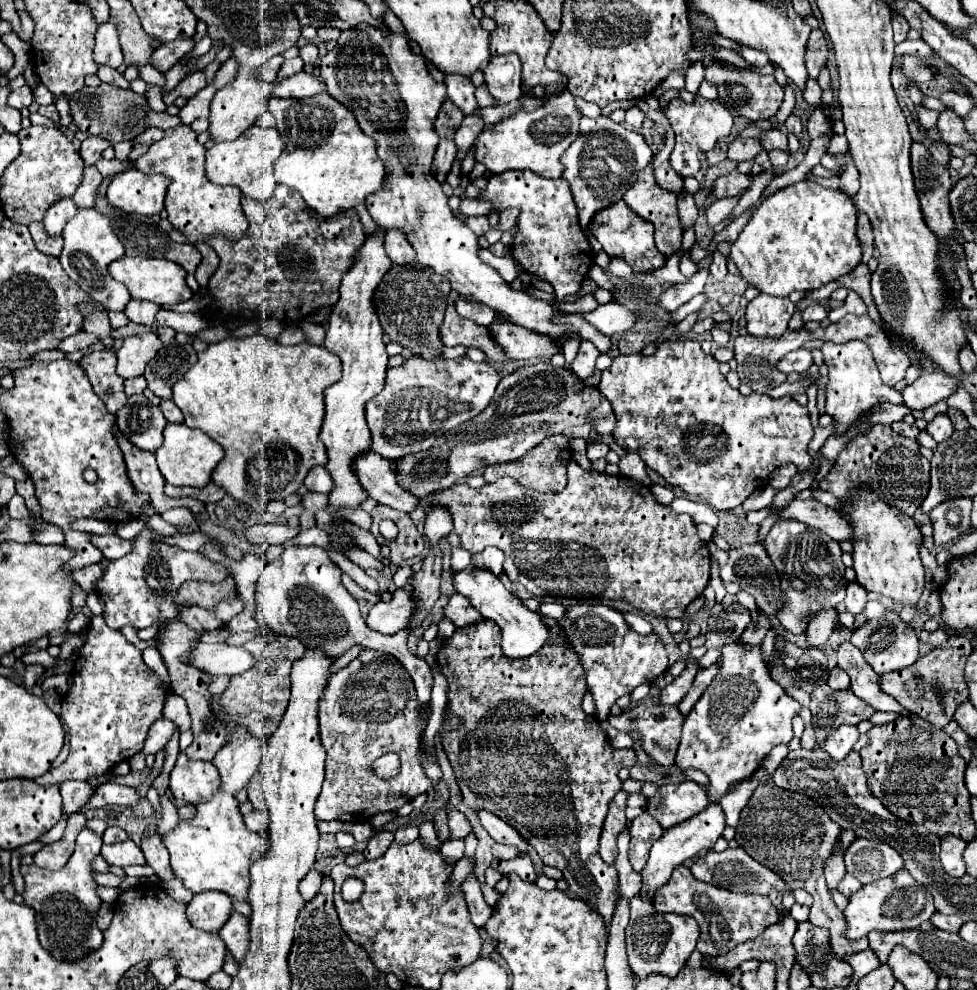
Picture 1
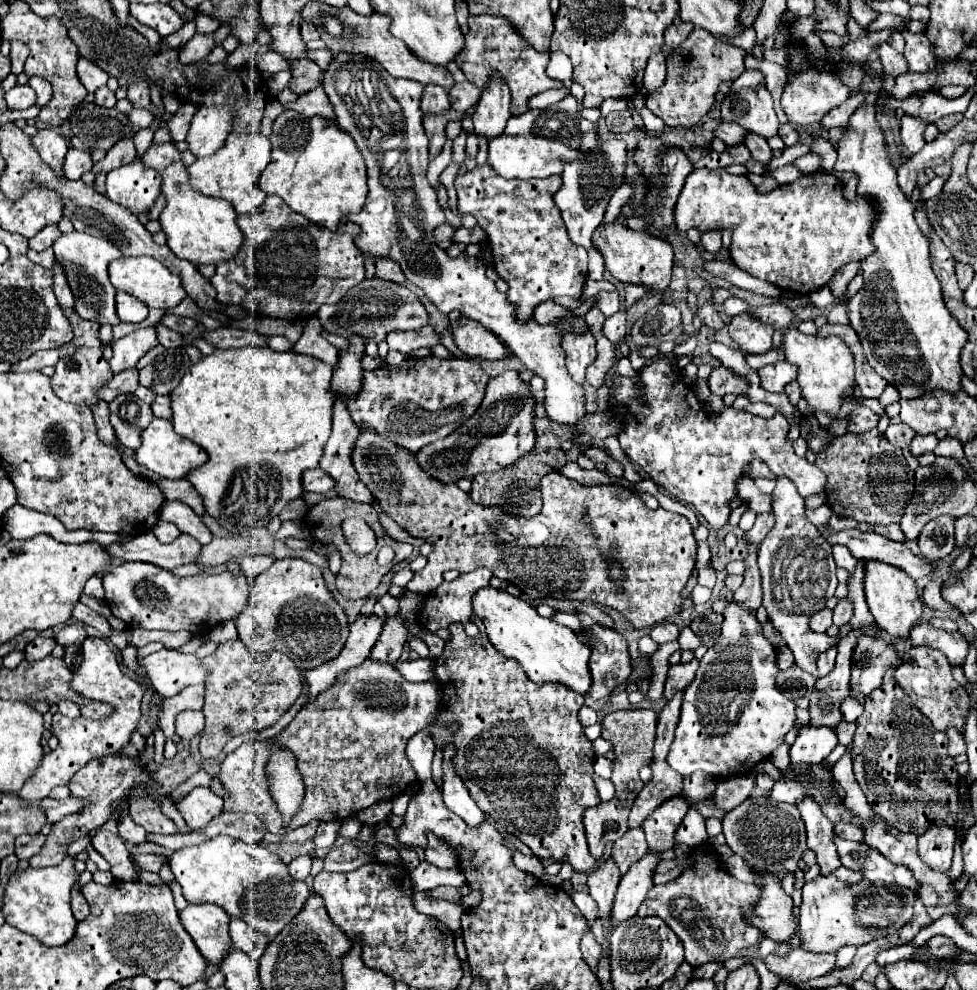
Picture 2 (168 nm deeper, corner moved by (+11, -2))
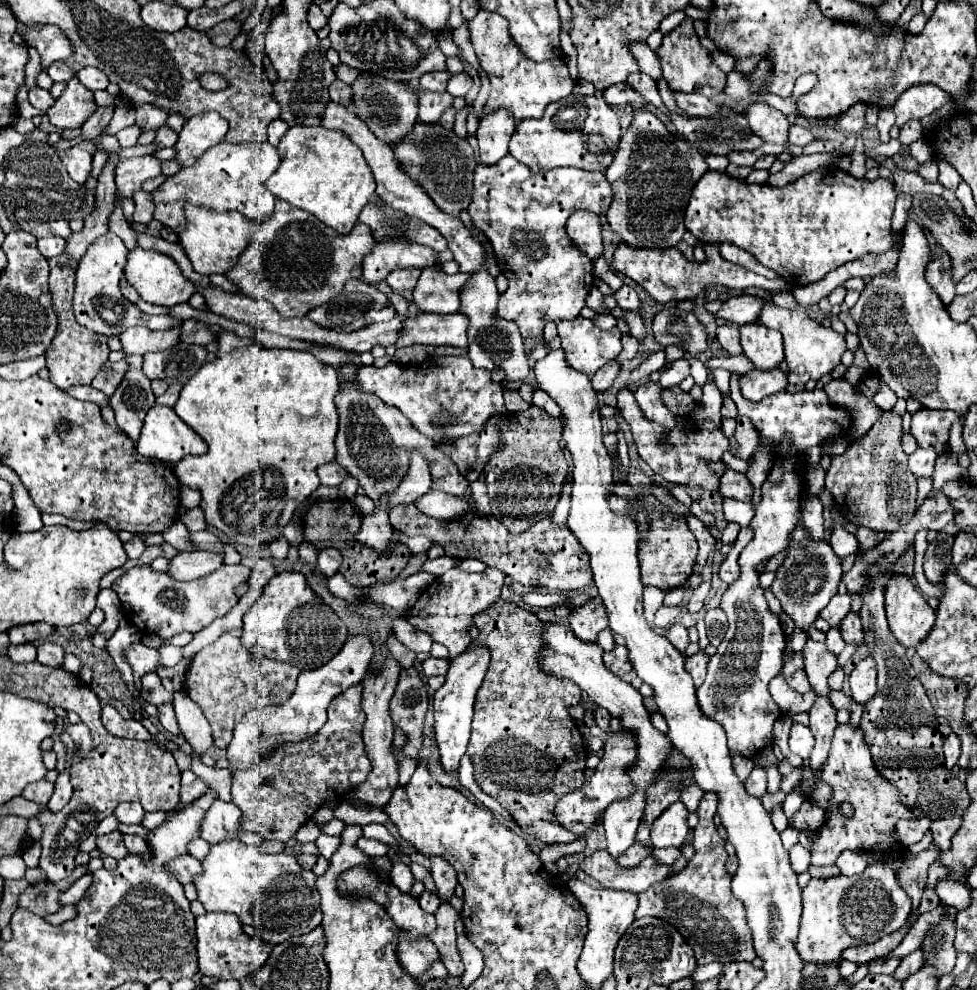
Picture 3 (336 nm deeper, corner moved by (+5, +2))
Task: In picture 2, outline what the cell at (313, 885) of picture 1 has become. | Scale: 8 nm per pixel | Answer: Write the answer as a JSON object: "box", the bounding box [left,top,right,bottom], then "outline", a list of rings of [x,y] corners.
{"box":[289,855,311,881],"outline":[[[303,855],[303,857],[295,857],[291,863],[289,863],[289,875],[297,881],[305,881],[311,873],[311,857],[309,855]]]}

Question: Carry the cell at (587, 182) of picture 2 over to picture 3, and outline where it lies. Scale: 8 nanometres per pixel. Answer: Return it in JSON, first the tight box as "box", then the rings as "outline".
{"box":[567,211,603,261],"outline":[[[575,211],[575,215],[571,215],[567,221],[567,235],[571,243],[577,245],[577,249],[589,259],[595,261],[597,257],[601,257],[603,243],[599,215],[589,211]]]}

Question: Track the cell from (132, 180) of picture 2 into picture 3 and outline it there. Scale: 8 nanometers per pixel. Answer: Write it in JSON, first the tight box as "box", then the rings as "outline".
{"box":[115,155,161,197],"outline":[[[153,155],[133,157],[119,161],[115,169],[115,183],[125,197],[131,197],[133,191],[141,189],[143,181],[157,175],[161,175],[161,161],[157,161]]]}

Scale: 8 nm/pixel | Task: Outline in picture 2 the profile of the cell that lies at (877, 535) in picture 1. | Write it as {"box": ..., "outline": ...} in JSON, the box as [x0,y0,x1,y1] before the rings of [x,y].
{"box":[863,559,923,637],"outline":[[[867,559],[863,569],[865,569],[865,579],[863,579],[865,599],[867,599],[869,611],[873,613],[877,625],[883,631],[887,631],[889,635],[907,637],[911,627],[919,621],[921,611],[923,611],[923,603],[921,603],[921,597],[919,597],[915,581],[903,569],[893,567],[889,563],[873,561],[873,559]]]}

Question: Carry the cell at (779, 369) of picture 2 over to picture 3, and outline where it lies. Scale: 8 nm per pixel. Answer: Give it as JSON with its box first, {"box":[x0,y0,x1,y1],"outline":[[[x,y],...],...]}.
{"box":[739,369,787,401],"outline":[[[781,369],[775,371],[749,371],[741,375],[739,379],[741,385],[741,395],[749,401],[759,401],[767,395],[785,391],[787,387],[787,373]]]}

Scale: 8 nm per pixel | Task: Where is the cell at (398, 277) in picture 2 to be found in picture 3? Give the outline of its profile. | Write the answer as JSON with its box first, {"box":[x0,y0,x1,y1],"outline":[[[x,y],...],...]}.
{"box":[385,269,421,291],"outline":[[[403,269],[403,271],[393,271],[385,281],[393,291],[405,291],[405,289],[415,289],[419,275],[421,269]]]}

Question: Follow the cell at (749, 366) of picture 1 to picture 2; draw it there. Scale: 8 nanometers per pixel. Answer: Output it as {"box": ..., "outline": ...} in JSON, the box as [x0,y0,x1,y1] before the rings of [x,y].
{"box":[709,365,749,397],"outline":[[[719,365],[709,375],[709,387],[711,387],[713,393],[723,397],[727,393],[735,393],[735,395],[745,393],[749,389],[749,383],[741,375],[737,375],[735,371],[731,371],[729,367]]]}

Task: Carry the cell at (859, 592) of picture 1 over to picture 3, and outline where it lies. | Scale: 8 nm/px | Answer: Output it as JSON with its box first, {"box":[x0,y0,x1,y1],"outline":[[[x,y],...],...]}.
{"box":[841,613,863,647],"outline":[[[849,613],[843,623],[841,623],[841,633],[845,643],[855,643],[859,647],[859,643],[863,643],[863,631],[861,631],[861,619],[857,613]]]}

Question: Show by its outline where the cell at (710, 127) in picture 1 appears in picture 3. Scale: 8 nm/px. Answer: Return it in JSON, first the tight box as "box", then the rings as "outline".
{"box":[655,17,727,99],"outline":[[[685,17],[685,21],[679,27],[675,27],[671,33],[667,33],[663,37],[661,47],[655,53],[661,59],[663,77],[669,81],[669,87],[673,91],[687,91],[687,93],[697,93],[699,91],[709,99],[715,99],[723,91],[727,75],[713,63],[707,49],[701,47],[699,37],[693,29],[693,21],[689,17]]]}

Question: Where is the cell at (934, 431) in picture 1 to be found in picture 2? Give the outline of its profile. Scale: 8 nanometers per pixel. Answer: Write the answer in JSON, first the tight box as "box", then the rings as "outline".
{"box":[911,435,939,457],"outline":[[[915,435],[915,439],[911,441],[911,453],[915,455],[915,457],[919,457],[921,453],[927,453],[927,451],[933,451],[935,447],[937,447],[937,443],[939,443],[939,439],[937,439],[937,435]]]}

